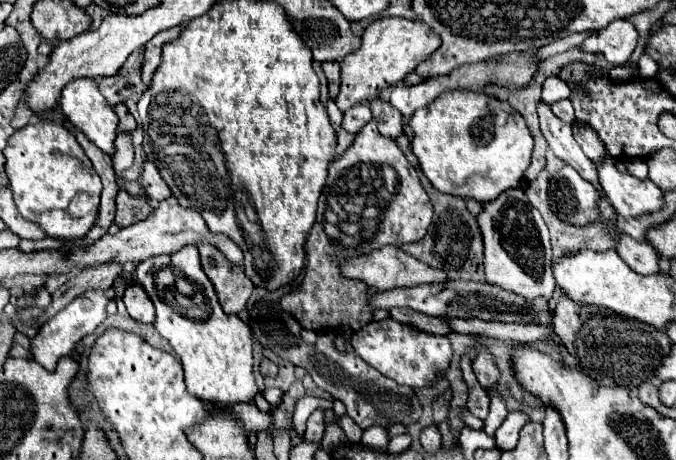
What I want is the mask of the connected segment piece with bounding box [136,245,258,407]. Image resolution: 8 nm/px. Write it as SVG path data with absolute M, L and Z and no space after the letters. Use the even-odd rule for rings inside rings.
M196 245L182 247L180 251L172 255L156 255L152 259L142 261L136 267L136 283L144 287L144 291L150 295L156 307L154 327L164 339L168 339L172 349L178 353L184 367L188 391L220 407L226 407L238 401L252 401L254 395L258 393L258 387L252 375L250 327L244 319L234 319L232 315L226 315L224 309L220 307L216 291L200 267ZM170 269L178 271L196 287L196 291L204 293L204 303L208 303L208 317L202 317L202 311L198 305L186 309L174 299L174 295L168 291L168 287L160 279L160 273Z

